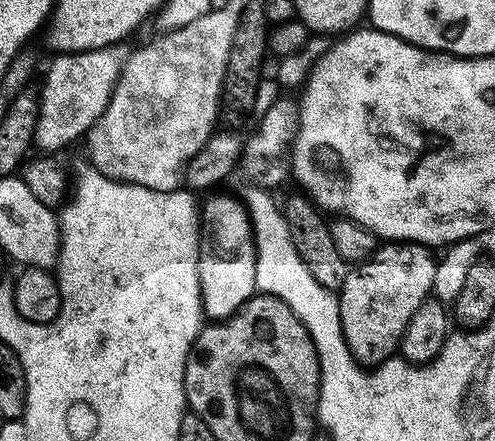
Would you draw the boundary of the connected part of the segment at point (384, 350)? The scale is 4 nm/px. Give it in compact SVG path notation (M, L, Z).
M384 241L377 246L369 259L363 259L349 270L346 281L338 292L342 333L345 335L350 353L362 365L385 363L401 350L403 334L406 333L410 319L417 312L418 307L433 294L437 262L433 248L426 247L422 243Z

